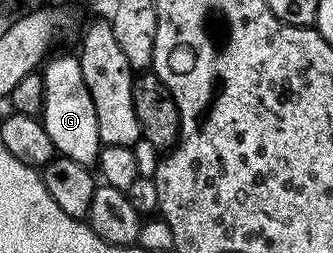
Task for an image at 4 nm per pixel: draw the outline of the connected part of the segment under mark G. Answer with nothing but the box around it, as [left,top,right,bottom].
[42,53,101,168]

